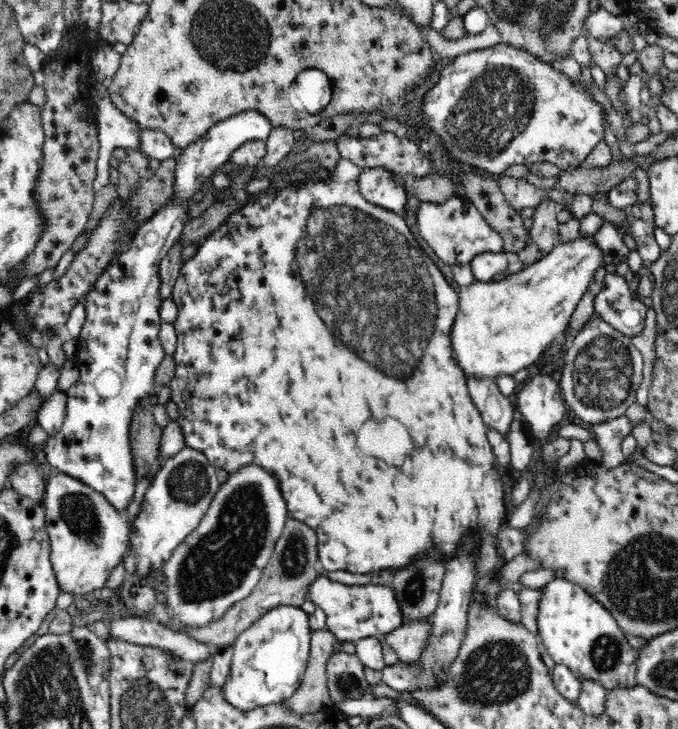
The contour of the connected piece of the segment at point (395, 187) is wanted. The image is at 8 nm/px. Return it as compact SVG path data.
M366 168L360 174L360 192L372 204L380 204L396 214L404 216L408 190L386 168Z

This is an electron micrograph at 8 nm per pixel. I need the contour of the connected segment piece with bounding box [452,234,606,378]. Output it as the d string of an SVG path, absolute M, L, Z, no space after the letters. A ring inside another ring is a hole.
M596 234L556 244L536 264L504 280L474 282L460 290L460 310L452 328L452 348L466 376L516 374L542 360L544 352L568 330L570 316L586 294L598 268L606 266Z

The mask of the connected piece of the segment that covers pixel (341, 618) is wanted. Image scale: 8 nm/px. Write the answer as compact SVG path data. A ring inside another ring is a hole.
M318 576L310 586L308 596L316 608L324 610L326 628L332 630L340 638L340 642L358 642L362 638L376 638L378 634L388 636L406 622L404 612L400 610L400 600L390 584L346 586L330 580L328 576Z

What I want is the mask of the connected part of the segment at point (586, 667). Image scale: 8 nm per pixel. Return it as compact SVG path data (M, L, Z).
M564 578L550 580L540 592L536 630L546 654L550 654L556 664L566 664L572 668L580 680L600 680L608 690L616 686L636 686L634 646L630 646L624 638L624 630L612 612L608 612L608 608L592 594L588 594L582 586Z

